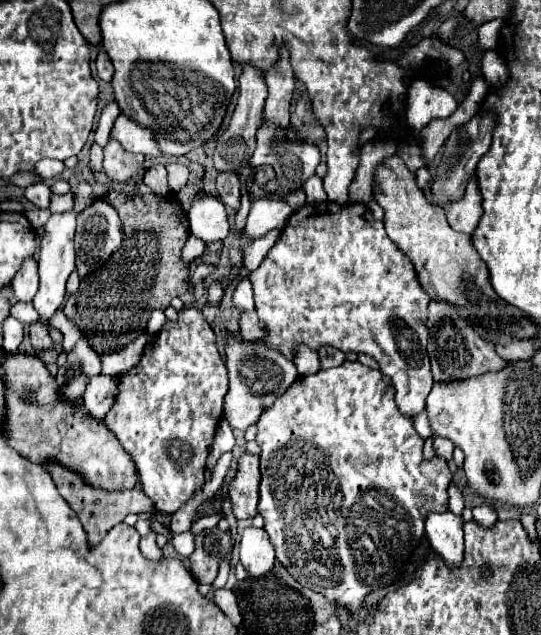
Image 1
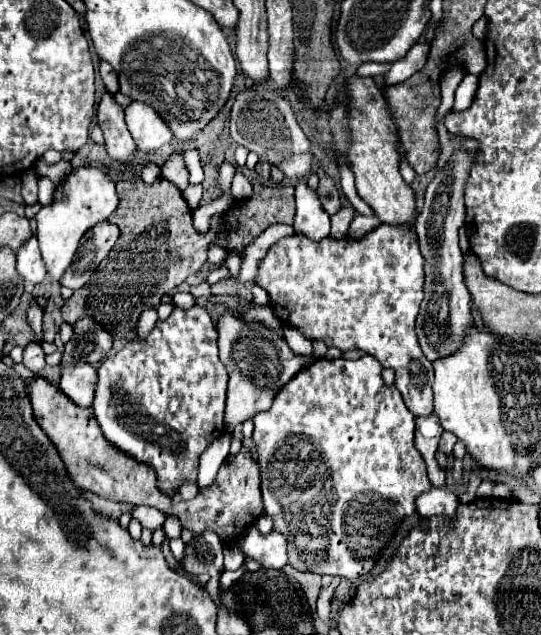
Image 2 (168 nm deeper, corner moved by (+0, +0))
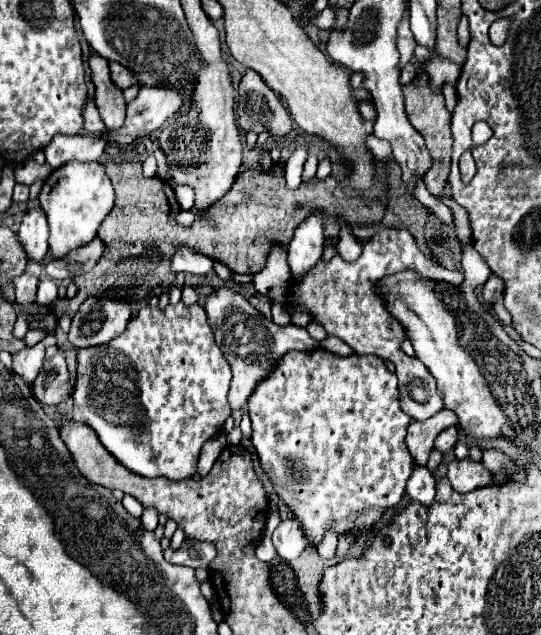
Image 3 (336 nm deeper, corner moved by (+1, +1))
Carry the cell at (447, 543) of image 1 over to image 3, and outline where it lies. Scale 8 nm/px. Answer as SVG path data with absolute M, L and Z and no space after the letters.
M416 465L416 469L412 469L412 477L408 479L406 493L414 501L420 501L422 505L430 505L436 495L436 479L426 467Z

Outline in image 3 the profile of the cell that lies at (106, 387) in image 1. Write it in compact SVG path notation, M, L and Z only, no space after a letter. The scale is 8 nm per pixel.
M62 349L52 357L44 359L44 365L38 373L38 377L32 383L32 393L42 405L58 405L66 397L70 397L70 385L68 385L68 369L66 369L65 355Z

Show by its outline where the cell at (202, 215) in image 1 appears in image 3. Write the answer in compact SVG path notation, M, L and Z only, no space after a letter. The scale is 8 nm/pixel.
M186 246L178 247L170 257L170 271L172 273L194 273L206 275L214 267L214 261L202 253L192 251Z

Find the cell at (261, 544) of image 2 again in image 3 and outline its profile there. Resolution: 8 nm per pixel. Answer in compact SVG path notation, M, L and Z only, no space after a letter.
M296 519L282 521L274 531L274 547L276 547L278 555L286 561L296 559L308 545L310 543L304 535L304 529Z

